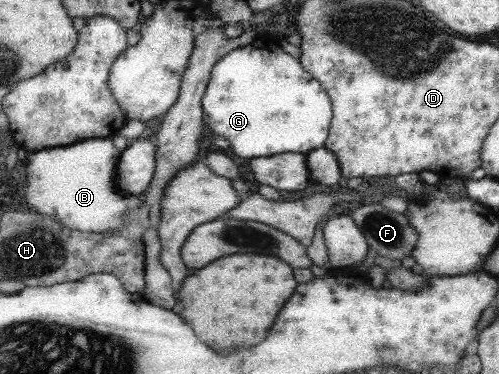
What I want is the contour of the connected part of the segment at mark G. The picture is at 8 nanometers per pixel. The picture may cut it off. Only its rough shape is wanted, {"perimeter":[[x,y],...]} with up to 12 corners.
{"perimeter":[[256,37],[215,63],[204,123],[242,159],[307,154],[324,87]]}

